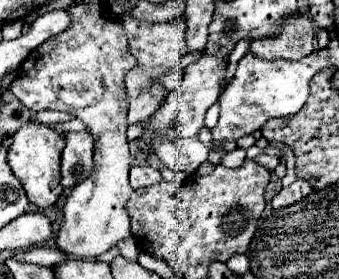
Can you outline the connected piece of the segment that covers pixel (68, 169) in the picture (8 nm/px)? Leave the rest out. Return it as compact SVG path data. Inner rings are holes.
M67 133L61 153L61 185L73 189L93 171L93 137L91 133Z

